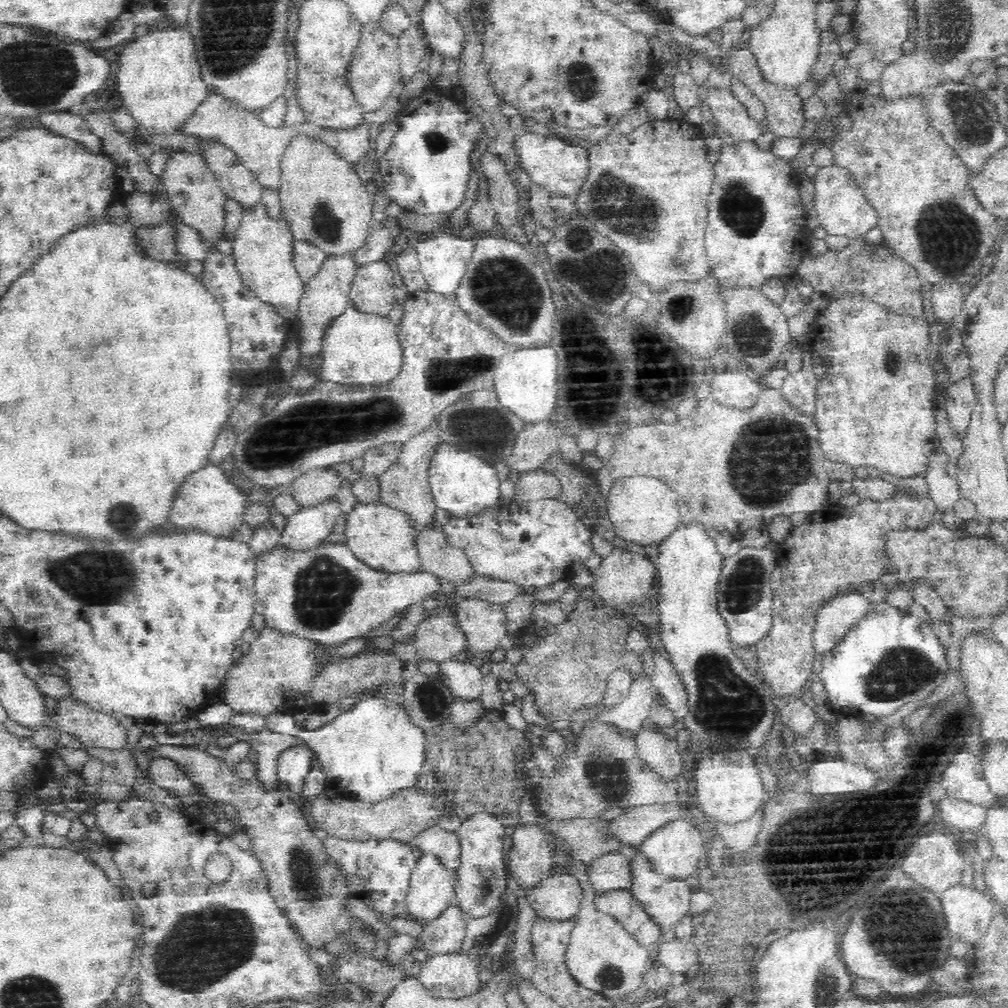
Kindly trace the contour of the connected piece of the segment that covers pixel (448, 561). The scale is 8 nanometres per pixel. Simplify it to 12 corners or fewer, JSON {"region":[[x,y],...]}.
{"region":[[437,526],[416,540],[421,571],[448,588],[476,576]]}

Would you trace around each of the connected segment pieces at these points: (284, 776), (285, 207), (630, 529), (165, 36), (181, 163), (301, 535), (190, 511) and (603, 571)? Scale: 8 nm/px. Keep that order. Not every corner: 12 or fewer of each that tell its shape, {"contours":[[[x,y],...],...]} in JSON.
{"contours":[[[294,746],[277,758],[277,782],[303,793],[314,753]],[[296,133],[277,186],[295,239],[352,253],[373,196],[355,164]],[[652,476],[614,479],[607,516],[620,539],[660,544],[681,522]],[[191,29],[121,46],[118,104],[177,133],[210,90]],[[169,151],[160,184],[210,247],[225,239],[225,200],[197,152]],[[338,494],[286,517],[280,544],[316,549],[342,514]],[[206,464],[174,492],[168,523],[230,539],[248,496]],[[615,548],[595,574],[611,612],[636,607],[657,584],[655,560]]]}

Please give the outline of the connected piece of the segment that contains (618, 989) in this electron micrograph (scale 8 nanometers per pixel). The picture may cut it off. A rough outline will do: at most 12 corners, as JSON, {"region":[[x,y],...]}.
{"region":[[570,858],[583,898],[566,966],[615,1001],[643,984],[652,962],[612,916],[593,906],[586,864]]}

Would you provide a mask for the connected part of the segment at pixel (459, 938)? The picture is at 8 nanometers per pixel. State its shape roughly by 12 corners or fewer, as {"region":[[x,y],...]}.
{"region":[[453,903],[422,923],[428,957],[460,952],[471,924]]}

